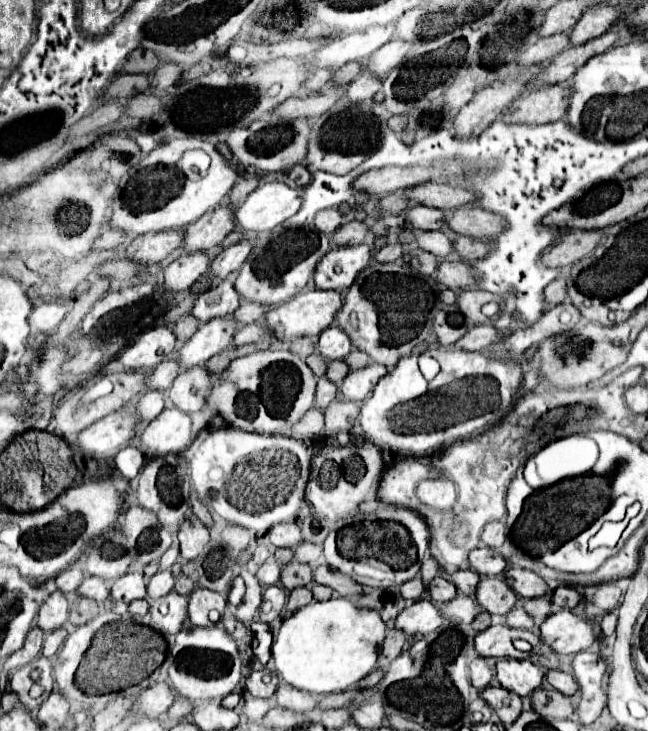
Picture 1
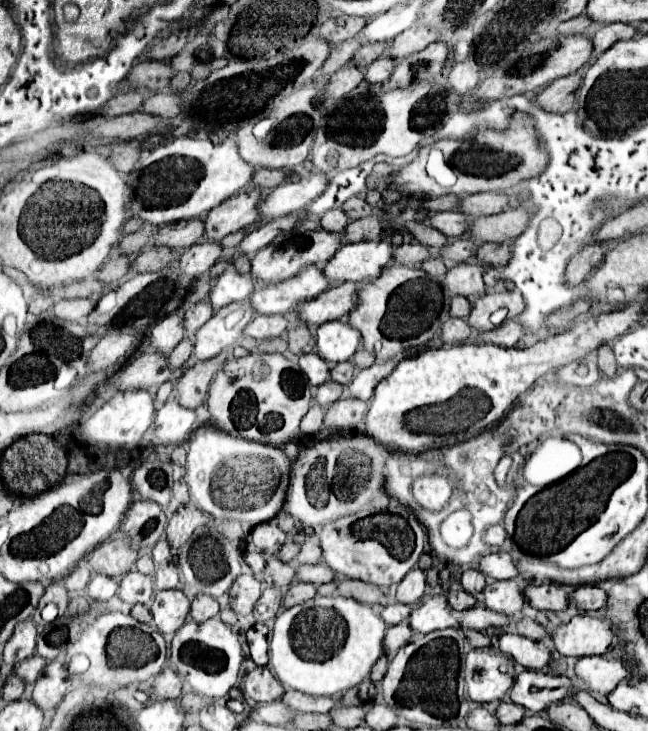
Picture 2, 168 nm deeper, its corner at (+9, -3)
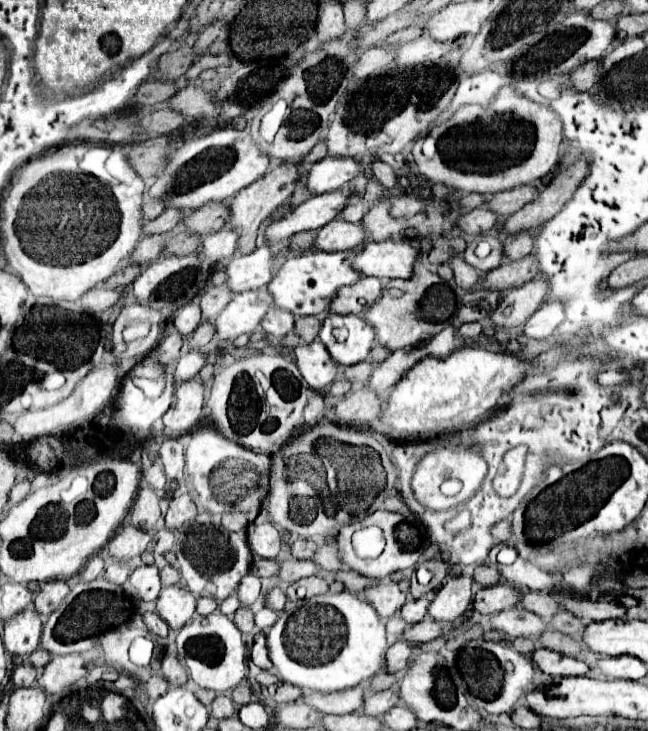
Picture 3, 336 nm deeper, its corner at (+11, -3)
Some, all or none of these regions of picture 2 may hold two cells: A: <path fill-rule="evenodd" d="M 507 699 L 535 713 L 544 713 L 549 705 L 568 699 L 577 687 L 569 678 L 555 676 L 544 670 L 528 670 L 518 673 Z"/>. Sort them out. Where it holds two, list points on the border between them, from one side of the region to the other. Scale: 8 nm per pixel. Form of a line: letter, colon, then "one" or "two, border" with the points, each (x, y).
A: one

